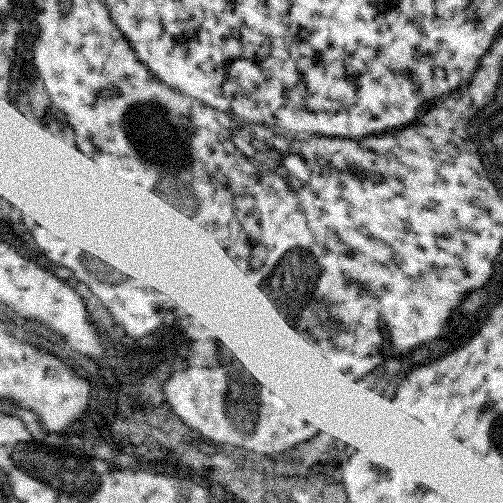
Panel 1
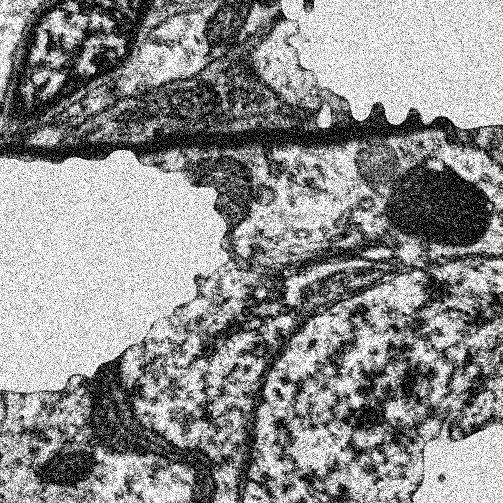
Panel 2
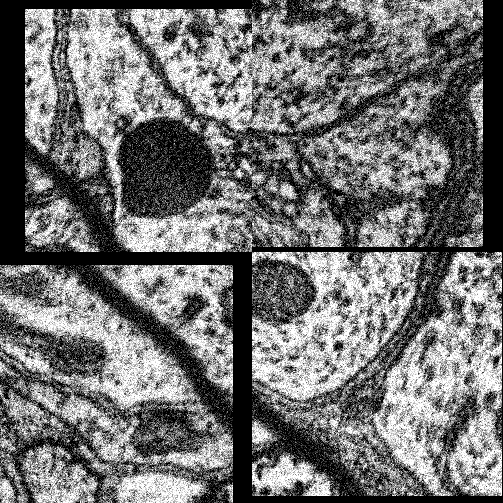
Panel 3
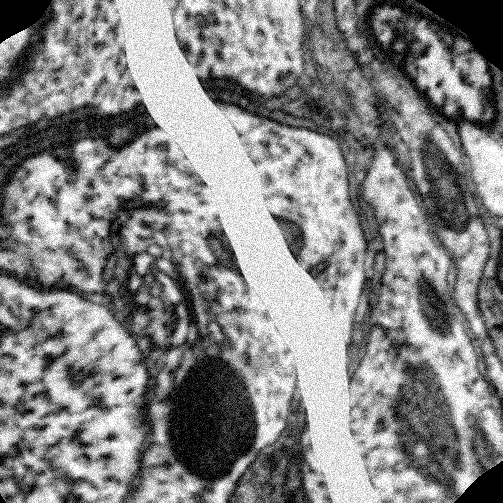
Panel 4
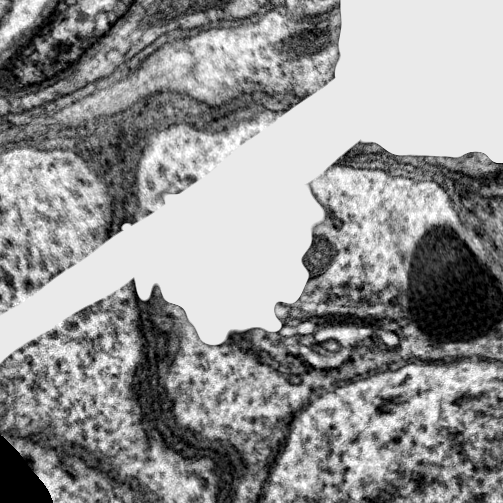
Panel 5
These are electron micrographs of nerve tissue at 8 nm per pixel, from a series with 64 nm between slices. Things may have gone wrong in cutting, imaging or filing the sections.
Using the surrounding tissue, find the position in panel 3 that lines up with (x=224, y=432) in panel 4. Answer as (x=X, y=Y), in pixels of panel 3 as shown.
(x=156, y=175)

